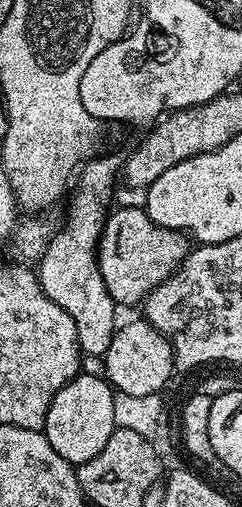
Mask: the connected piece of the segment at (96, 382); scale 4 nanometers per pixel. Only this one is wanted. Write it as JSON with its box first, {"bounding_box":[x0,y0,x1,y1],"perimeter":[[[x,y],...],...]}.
{"bounding_box":[43,373,116,467],"perimeter":[[[80,373],[67,382],[52,399],[43,432],[51,447],[63,459],[67,459],[69,464],[78,467],[93,460],[109,441],[116,429],[115,394],[104,376]]]}

